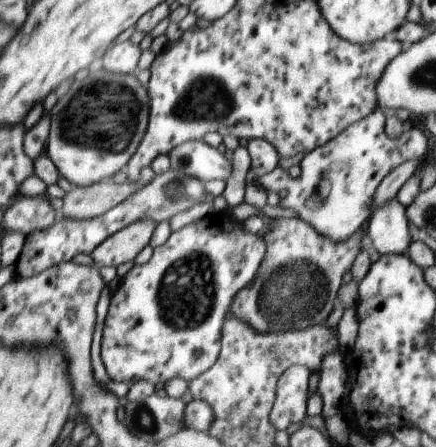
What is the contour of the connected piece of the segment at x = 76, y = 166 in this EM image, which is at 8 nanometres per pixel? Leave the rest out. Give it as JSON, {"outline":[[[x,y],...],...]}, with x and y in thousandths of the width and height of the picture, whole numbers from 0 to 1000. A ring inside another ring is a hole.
{"outline":[[[252,163],[252,181],[234,177],[220,190],[193,190],[188,199],[179,199],[174,186],[124,239],[108,345],[140,391],[174,416],[206,418],[250,403],[271,383],[282,383],[314,342],[333,309],[344,257],[339,197],[310,166]]]}

